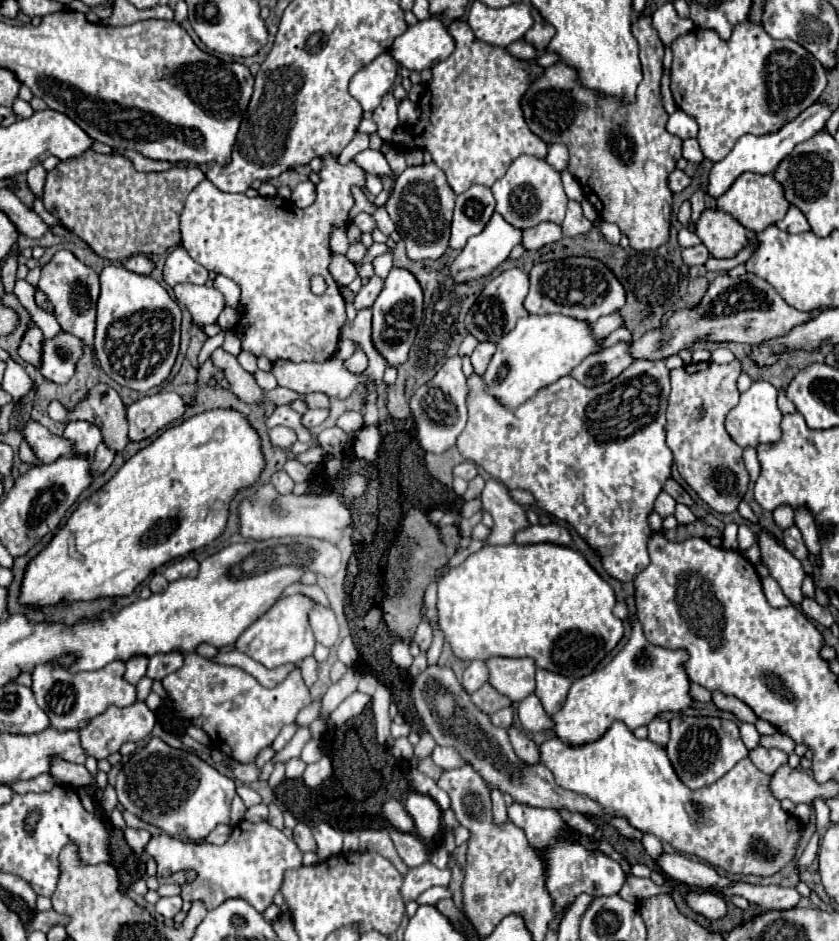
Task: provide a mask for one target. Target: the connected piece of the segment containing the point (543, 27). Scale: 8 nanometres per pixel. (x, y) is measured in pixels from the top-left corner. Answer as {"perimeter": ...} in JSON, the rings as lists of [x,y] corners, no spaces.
{"perimeter":[[[530,4],[530,12],[534,16],[534,26],[526,32],[524,40],[530,42],[530,44],[534,44],[536,48],[546,48],[550,44],[552,36],[556,34],[556,28],[552,24],[548,24],[532,4]]]}

